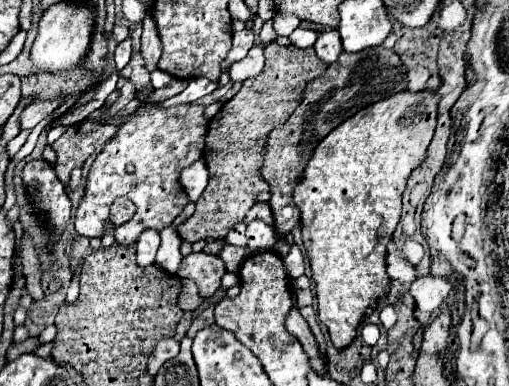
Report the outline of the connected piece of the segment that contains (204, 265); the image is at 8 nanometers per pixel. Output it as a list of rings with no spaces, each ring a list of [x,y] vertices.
[[[190,253],[182,259],[178,275],[196,281],[200,297],[206,299],[220,289],[220,279],[226,273],[224,261],[216,255],[206,253]]]

